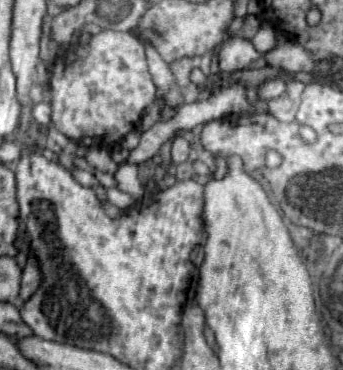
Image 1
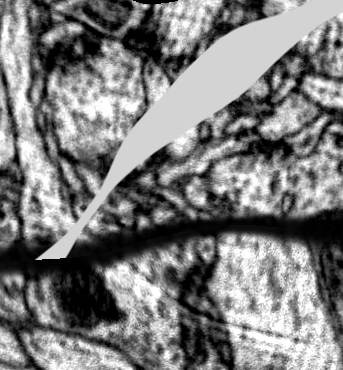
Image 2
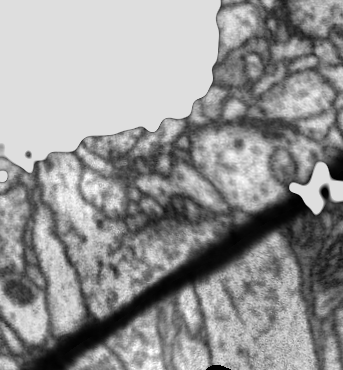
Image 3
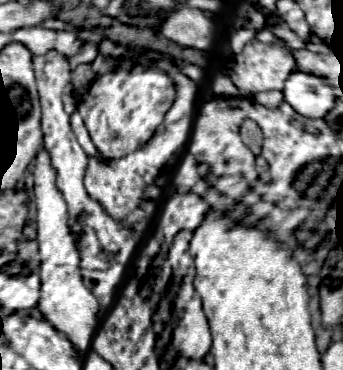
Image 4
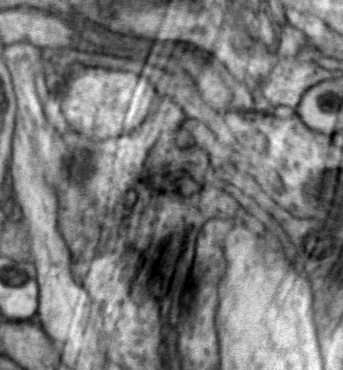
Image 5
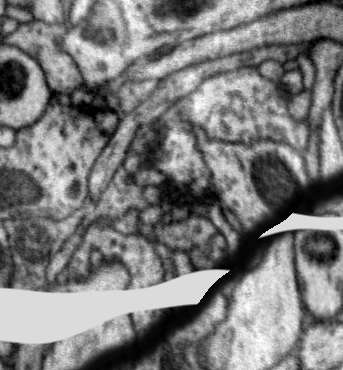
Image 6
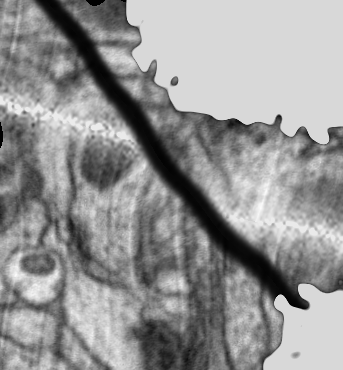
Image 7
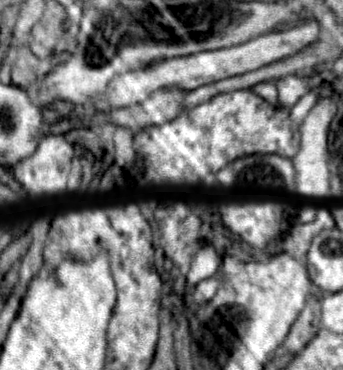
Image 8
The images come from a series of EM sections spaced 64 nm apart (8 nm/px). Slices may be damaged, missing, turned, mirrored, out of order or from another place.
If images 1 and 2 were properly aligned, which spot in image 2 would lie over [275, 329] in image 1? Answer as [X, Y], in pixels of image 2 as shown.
[281, 321]

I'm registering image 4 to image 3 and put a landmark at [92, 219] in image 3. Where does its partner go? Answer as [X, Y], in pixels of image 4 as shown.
[97, 215]

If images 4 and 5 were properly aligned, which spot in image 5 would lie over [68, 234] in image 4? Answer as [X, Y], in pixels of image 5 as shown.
[56, 229]

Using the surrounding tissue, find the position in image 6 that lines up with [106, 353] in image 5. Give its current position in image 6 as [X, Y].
[221, 342]

